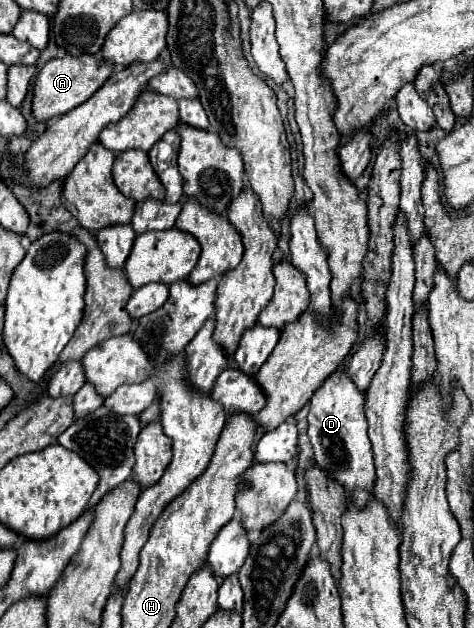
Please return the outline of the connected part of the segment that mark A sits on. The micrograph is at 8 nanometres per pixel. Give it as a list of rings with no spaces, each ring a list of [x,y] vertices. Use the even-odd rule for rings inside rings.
[[[79,55],[79,57],[63,57],[63,59],[51,59],[45,63],[45,67],[39,71],[39,75],[33,81],[33,101],[31,101],[31,113],[35,121],[47,123],[53,117],[59,117],[73,107],[87,101],[111,75],[113,67],[107,67],[103,59],[97,59],[93,55]]]

